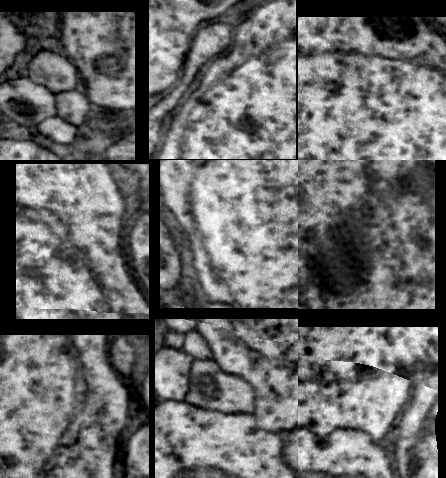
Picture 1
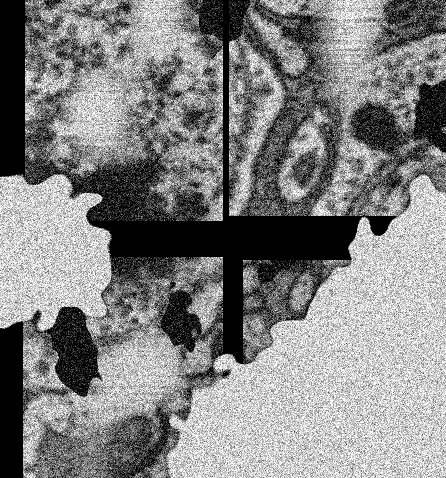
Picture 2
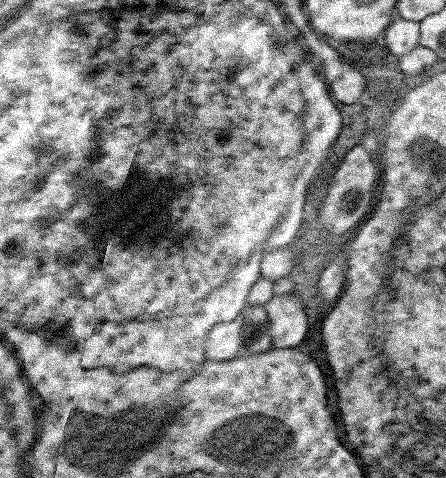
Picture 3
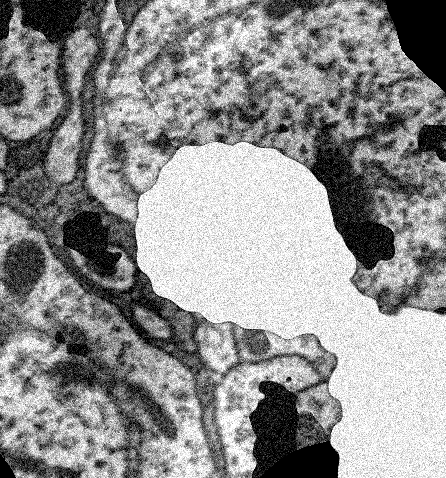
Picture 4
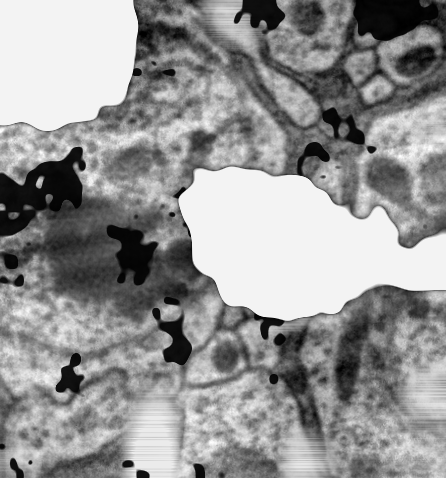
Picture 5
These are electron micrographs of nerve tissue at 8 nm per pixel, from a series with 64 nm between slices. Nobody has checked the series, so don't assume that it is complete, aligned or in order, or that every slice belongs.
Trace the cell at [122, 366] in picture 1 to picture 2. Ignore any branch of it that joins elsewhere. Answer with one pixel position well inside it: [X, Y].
[301, 295]

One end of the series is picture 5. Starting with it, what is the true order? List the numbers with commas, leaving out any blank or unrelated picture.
5, 4, 2, 3, 1

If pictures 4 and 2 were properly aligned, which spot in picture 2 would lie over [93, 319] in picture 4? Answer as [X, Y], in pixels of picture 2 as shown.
[340, 208]

